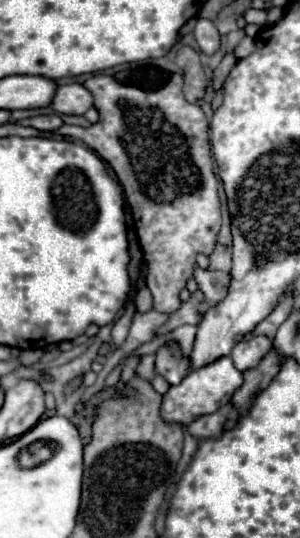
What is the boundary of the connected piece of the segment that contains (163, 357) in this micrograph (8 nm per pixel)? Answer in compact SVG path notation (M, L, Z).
M164 344L156 352L156 374L162 374L170 384L180 384L180 380L190 372L190 360L186 356L176 356L170 344Z

